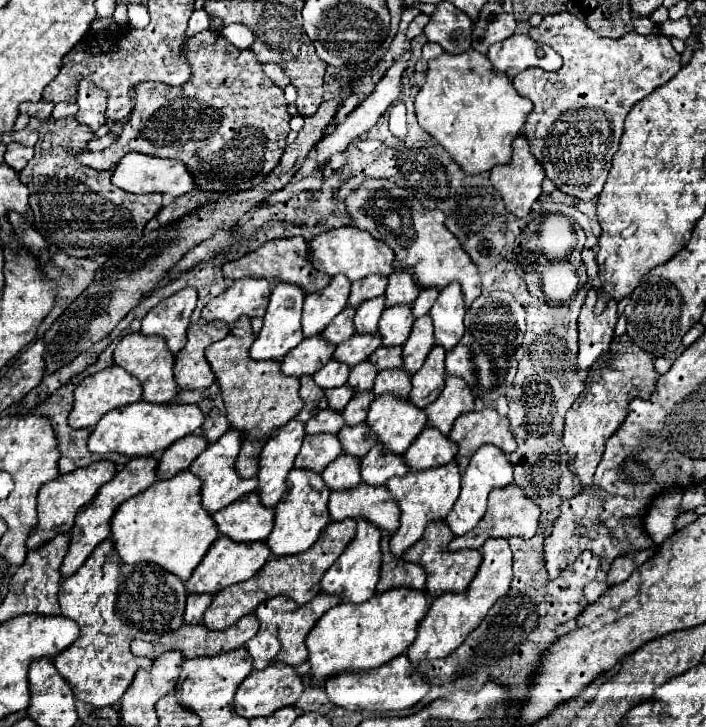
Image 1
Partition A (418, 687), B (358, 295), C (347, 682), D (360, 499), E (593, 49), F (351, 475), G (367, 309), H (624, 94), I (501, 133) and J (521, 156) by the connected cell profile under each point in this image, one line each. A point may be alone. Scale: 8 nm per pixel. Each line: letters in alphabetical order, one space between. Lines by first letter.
A C
B
D
E H
F
G
I
J

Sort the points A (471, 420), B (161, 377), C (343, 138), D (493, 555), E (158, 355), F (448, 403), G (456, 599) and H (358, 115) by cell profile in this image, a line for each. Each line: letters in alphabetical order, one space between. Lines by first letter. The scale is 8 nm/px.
A
B E
C H
D G
F

